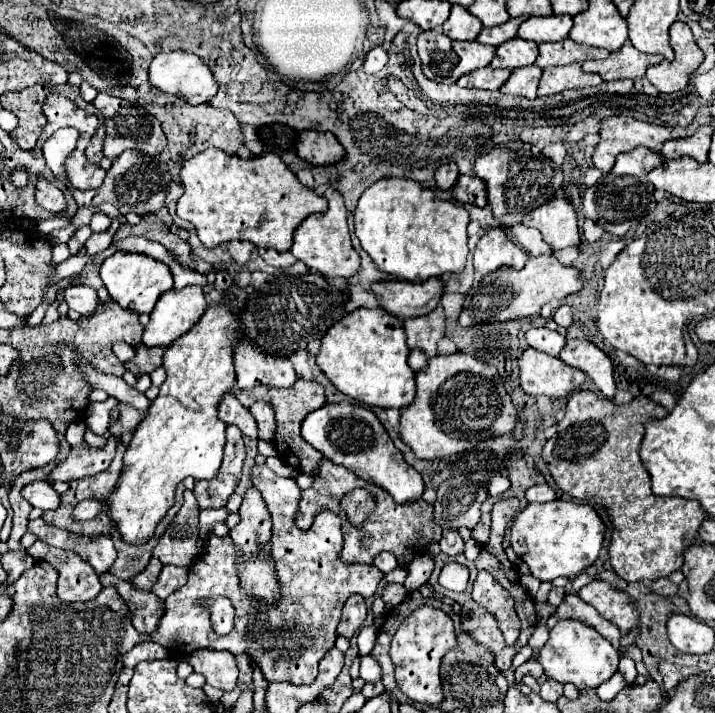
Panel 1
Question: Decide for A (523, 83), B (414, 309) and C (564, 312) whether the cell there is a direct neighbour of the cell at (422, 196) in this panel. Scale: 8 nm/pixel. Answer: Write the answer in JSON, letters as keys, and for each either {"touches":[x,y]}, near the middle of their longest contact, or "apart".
{"A":"apart","B":{"touches":[418,282]},"C":"apart"}

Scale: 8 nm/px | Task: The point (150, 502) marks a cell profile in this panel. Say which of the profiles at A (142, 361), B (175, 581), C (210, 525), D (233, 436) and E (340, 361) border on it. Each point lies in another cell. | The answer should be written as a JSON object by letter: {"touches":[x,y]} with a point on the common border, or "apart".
{"A":{"touches":[162,356]},"B":"apart","C":"apart","D":{"touches":[221,459]},"E":{"touches":[331,325]}}

